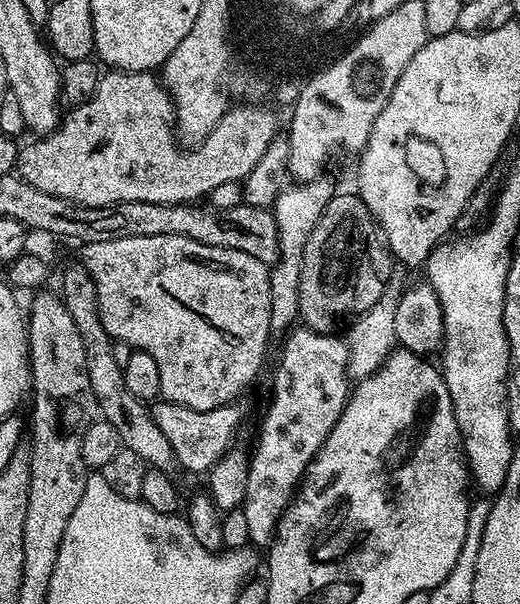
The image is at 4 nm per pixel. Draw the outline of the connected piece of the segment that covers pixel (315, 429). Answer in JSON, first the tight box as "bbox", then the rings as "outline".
{"bbox":[241,325,352,549],"outline":[[[305,325],[285,336],[282,356],[274,367],[270,404],[266,407],[254,452],[248,455],[248,489],[241,509],[248,517],[248,537],[255,548],[266,549],[273,543],[280,517],[294,498],[308,465],[317,457],[328,433],[332,433],[336,421],[340,421],[340,413],[346,408],[352,390],[348,378],[350,349],[345,338],[336,336],[311,331]]]}

